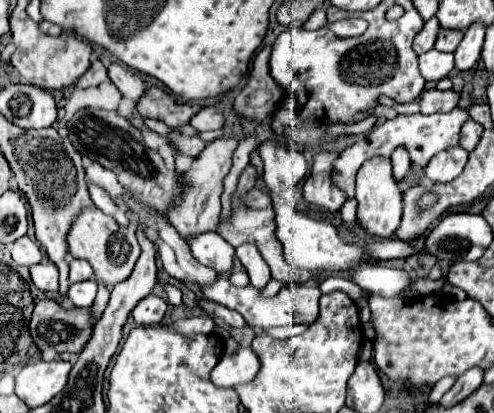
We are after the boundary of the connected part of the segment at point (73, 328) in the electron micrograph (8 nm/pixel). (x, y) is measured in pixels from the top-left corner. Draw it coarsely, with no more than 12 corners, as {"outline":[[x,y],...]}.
{"outline":[[36,301],[30,335],[40,351],[78,353],[92,335],[90,309]]}

